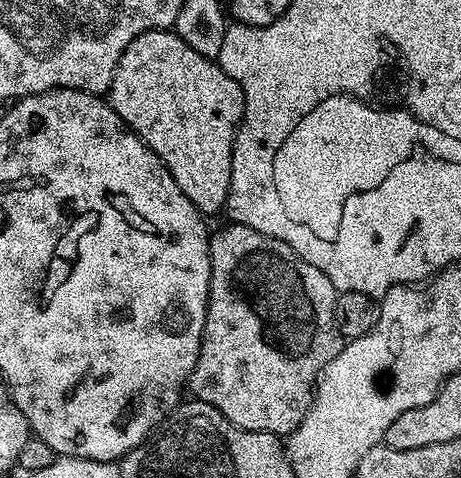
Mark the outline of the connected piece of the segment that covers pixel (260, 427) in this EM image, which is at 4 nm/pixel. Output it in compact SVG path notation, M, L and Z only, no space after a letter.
M228 223L225 226L225 229L220 229L217 233L215 230L211 234L208 243L212 270L210 271L206 323L202 331L198 363L194 367L192 376L188 379L187 388L190 393L192 389L191 396L195 400L210 403L210 407L214 407L226 419L230 419L230 423L234 423L239 429L287 435L293 433L302 423L304 416L308 414L308 409L312 405L312 394L316 378L320 376L320 372L326 367L326 363L330 363L330 359L334 359L334 355L338 355L345 347L346 338L338 331L334 319L334 307L336 306L338 290L332 286L330 279L326 279L326 275L322 275L322 271L318 271L318 267L306 263L306 259L302 259L291 247L286 243L282 243L282 239L262 235L262 231L254 231L254 227L246 227L235 223Z

